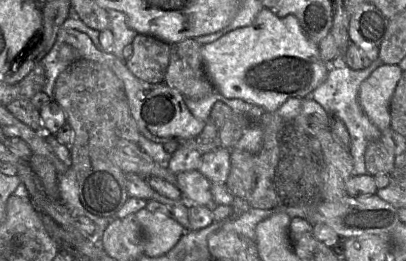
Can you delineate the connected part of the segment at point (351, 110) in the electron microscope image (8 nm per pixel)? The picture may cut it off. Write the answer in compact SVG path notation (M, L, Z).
M337 57L330 64L328 75L324 81L315 89L309 98L317 101L331 115L338 117L346 126L350 135L350 154L353 158L353 176L366 174L365 150L369 142L379 140L381 131L371 122L363 111L358 101L358 93L361 83L383 62L378 58L369 67L363 70L353 70L349 68L343 57Z

